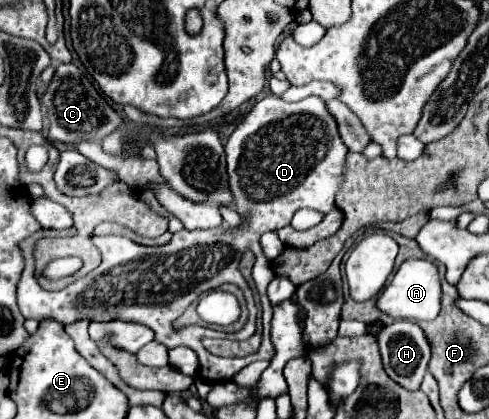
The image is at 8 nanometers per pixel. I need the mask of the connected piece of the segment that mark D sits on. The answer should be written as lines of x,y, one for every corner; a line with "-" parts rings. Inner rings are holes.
277,95
263,97
251,113
237,125
233,135
225,143
229,185
235,197
235,209
245,217
245,223
237,229
227,229
217,243
209,245
205,231
177,231
171,241
159,247
137,245
127,237
119,235
93,235
93,245
101,251
101,265
87,273
83,279
67,285
61,291
45,291
35,279
35,257
33,249
43,235
75,235
75,229
43,229
21,243
25,255
25,271
17,287
17,303
25,319
53,319
63,325
73,321
113,321
123,319
129,323
141,323
155,333
155,341
165,347
185,345
193,349
199,357
199,377
209,383
229,381
245,365
257,359
271,359
275,347
271,343
271,307
263,305
263,343
255,355
241,359
215,357
203,346
203,337
218,330
201,326
187,326
181,331
171,329
171,323
187,309
203,289
215,289
223,283
235,283
243,279
239,273
239,261
245,251
261,257
259,237
267,231
277,231
289,225
291,217
299,209
315,209
319,213
329,213
335,207
335,193
339,191
345,177
345,159
349,149
345,147
337,123
329,111
325,111
325,101
319,97
307,97
297,103
287,103

